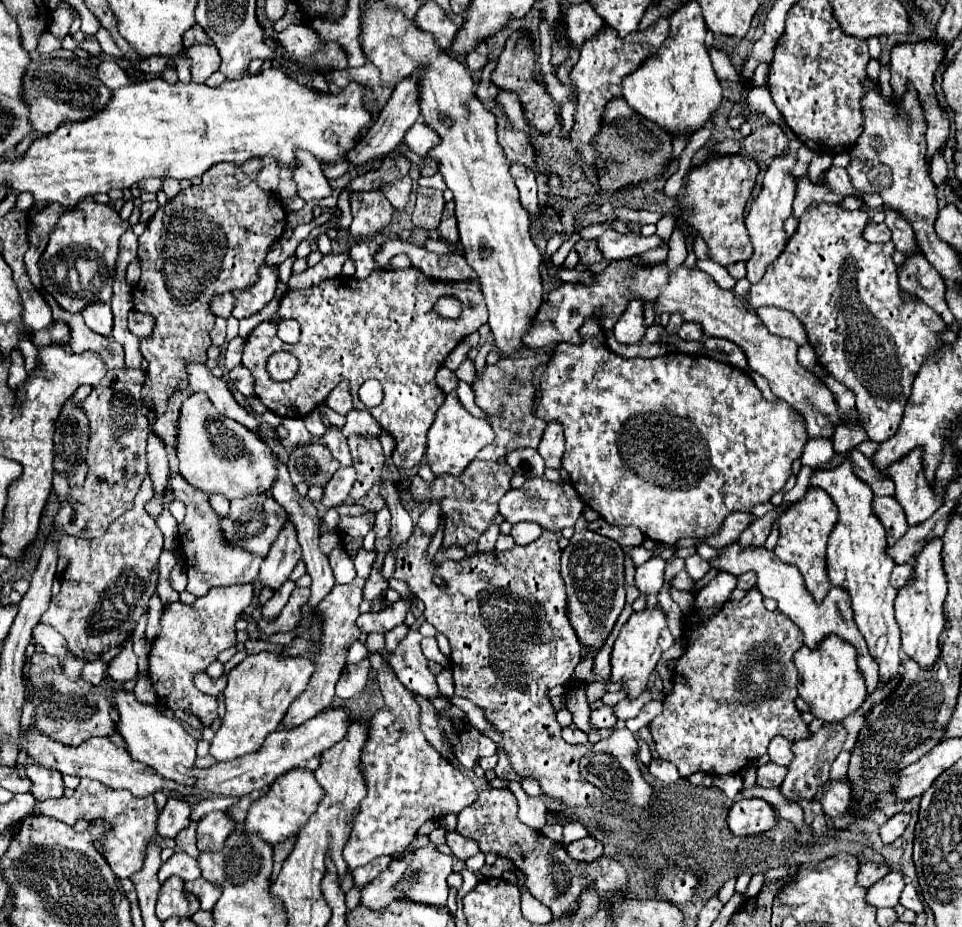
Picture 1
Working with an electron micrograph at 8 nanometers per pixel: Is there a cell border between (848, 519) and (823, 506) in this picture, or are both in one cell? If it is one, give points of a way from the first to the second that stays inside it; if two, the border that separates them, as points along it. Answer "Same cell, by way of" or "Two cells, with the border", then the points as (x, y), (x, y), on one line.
Two cells, with the border (811, 486), (825, 490), (833, 499), (838, 510), (838, 518), (833, 531), (829, 534), (826, 551), (827, 576), (829, 577), (831, 587)

